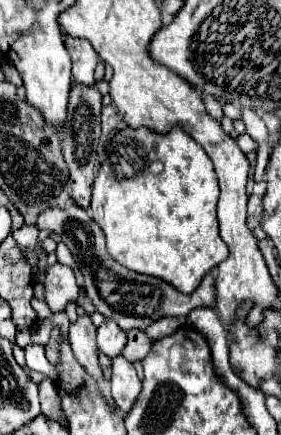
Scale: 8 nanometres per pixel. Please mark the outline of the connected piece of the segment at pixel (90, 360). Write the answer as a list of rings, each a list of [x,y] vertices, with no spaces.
[[[79,315],[75,323],[69,325],[69,343],[73,349],[73,355],[77,357],[77,361],[97,379],[101,393],[105,397],[109,397],[111,405],[115,407],[111,395],[109,395],[109,381],[103,379],[103,373],[99,369],[97,363],[97,343],[95,343],[95,325],[91,323],[89,315]]]

